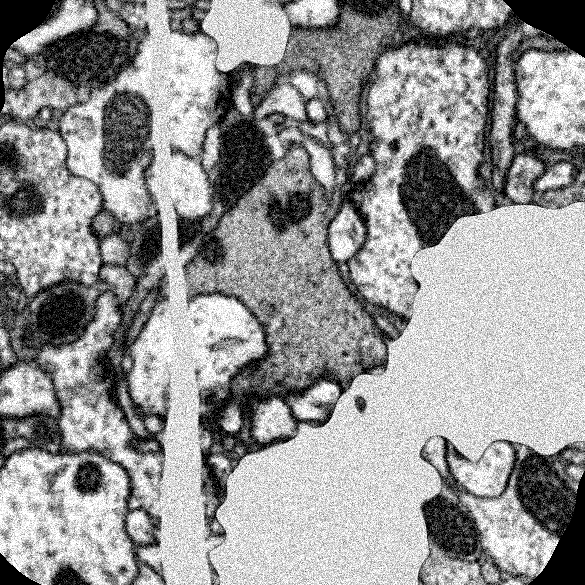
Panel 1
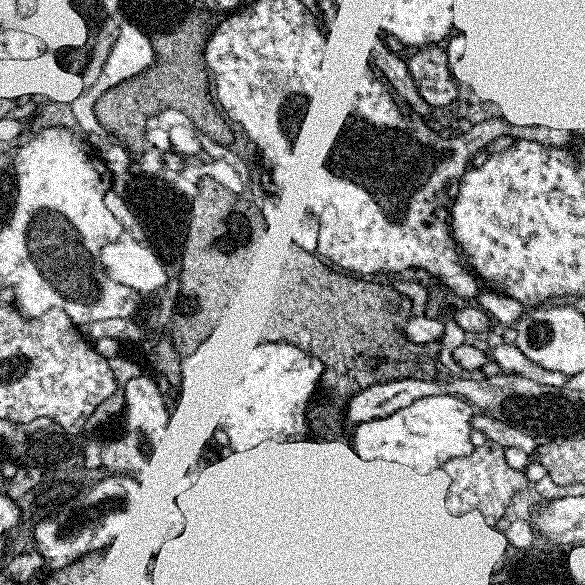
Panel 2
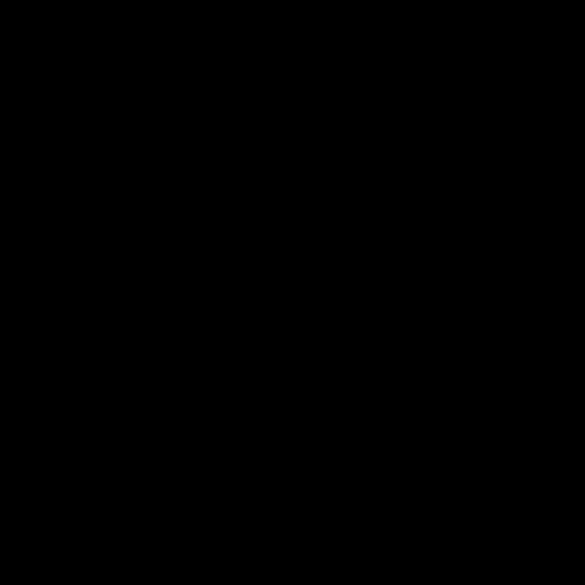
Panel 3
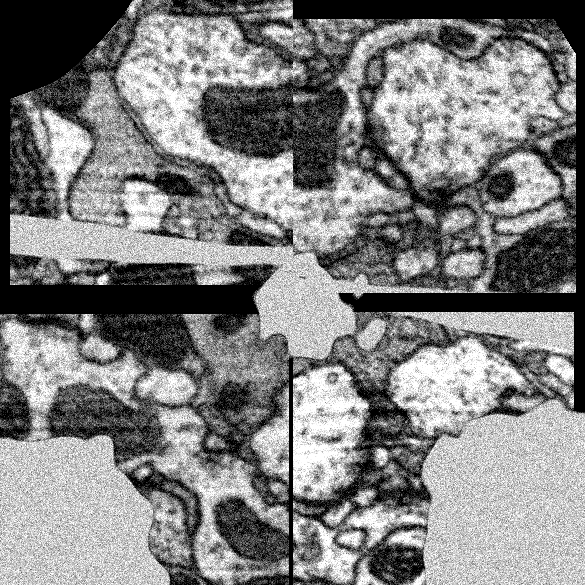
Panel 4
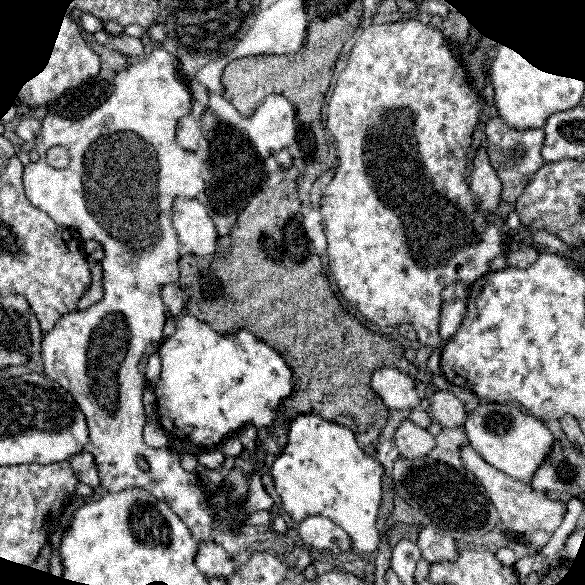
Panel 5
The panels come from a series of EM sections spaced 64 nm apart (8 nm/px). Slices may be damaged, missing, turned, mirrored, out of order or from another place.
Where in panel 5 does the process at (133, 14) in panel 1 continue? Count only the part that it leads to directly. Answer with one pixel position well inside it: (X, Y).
(123, 43)

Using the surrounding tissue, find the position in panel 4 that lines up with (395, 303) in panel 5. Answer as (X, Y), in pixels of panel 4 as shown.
(345, 219)

